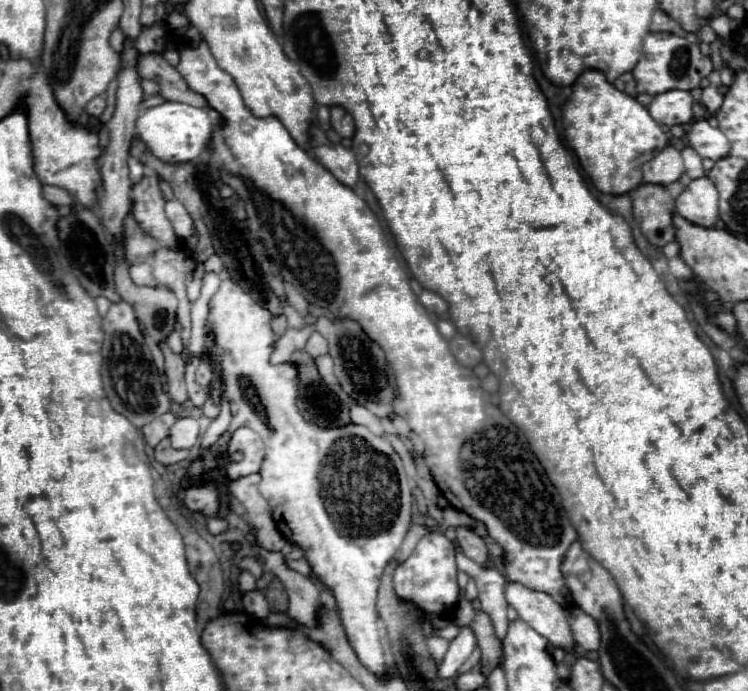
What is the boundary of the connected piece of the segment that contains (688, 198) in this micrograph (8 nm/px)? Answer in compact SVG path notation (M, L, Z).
M708 175L694 179L676 199L676 213L684 219L702 225L714 227L718 221L718 193L716 185Z

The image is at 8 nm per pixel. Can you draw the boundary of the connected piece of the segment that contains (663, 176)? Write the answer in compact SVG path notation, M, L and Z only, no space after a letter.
M666 145L652 157L652 161L646 161L642 165L644 171L644 183L656 183L656 185L668 185L680 179L684 173L684 163L680 157L680 151L672 145Z

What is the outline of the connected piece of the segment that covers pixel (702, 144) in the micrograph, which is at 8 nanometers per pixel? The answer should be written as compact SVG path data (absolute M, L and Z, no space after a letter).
M706 119L692 123L692 127L688 129L688 145L694 147L700 157L714 161L730 153L730 141L726 139L726 135L720 129L712 127Z

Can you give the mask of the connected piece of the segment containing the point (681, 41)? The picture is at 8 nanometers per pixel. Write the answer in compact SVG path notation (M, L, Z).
M648 33L644 39L644 57L634 67L632 75L636 79L636 93L658 95L670 89L692 91L700 85L700 79L712 73L710 57L704 57L696 43L688 43L684 37L672 33Z

